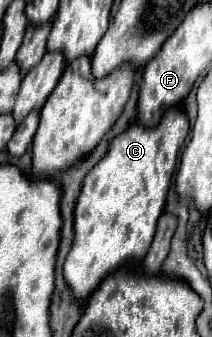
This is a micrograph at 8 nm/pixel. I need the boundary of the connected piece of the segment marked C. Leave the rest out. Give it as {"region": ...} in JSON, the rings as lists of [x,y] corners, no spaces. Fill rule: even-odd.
{"region":[[[170,108],[154,128],[146,128],[140,122],[130,124],[110,140],[104,158],[86,174],[74,210],[74,244],[64,262],[64,278],[78,300],[86,300],[126,258],[146,256],[186,136],[186,112]]]}

